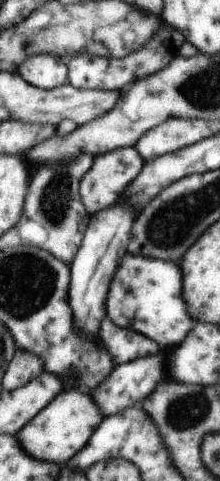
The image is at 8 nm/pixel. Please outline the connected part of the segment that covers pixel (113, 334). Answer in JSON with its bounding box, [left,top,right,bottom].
[100,319,162,365]

